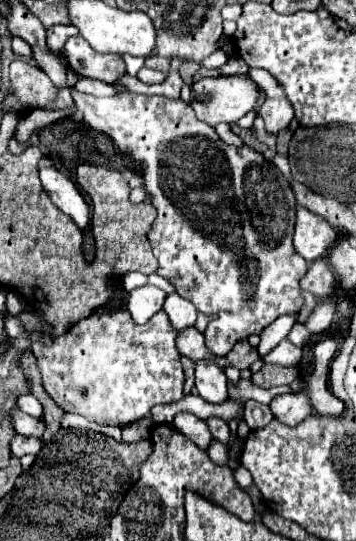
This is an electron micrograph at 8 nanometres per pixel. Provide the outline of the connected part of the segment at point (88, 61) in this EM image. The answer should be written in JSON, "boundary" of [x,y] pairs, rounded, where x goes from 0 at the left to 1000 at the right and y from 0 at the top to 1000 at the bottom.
{"boundary":[[[228,65],[188,72],[177,91],[188,102],[194,124],[228,142],[261,142],[289,153],[323,153],[357,135],[351,113],[340,102],[272,98],[250,87],[250,79]]]}

